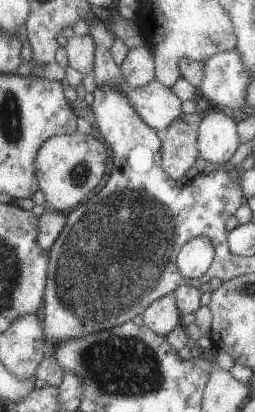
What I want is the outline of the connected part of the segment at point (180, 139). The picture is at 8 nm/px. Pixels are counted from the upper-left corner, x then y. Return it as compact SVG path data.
M181 117L162 133L161 163L172 180L179 180L196 164L199 157L198 135L194 126Z

